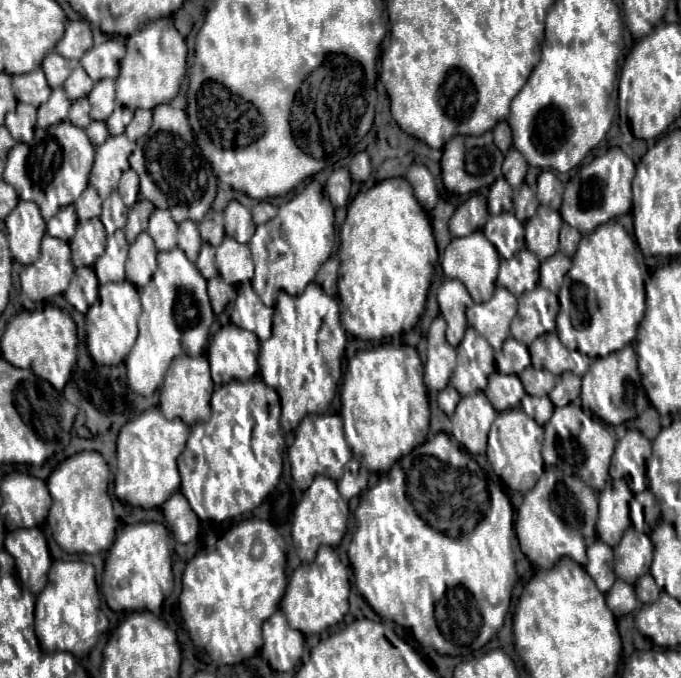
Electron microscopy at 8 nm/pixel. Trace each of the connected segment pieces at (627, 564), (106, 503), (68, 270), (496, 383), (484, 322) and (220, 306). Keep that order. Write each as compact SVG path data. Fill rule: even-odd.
M633 527L625 531L621 543L615 547L615 575L633 585L641 575L649 573L653 559L653 545L645 533L637 533Z
M81 451L65 459L47 479L53 499L49 517L55 519L53 537L67 553L101 553L113 545L117 517L109 497L109 467L97 451Z
M45 235L41 241L39 261L27 265L21 273L23 293L33 301L45 301L53 295L65 293L75 267L71 263L71 249L65 241Z
M493 373L489 375L489 385L485 389L485 395L489 397L489 401L497 411L505 411L519 407L521 399L525 397L525 389L517 375Z
M497 287L489 301L469 307L467 321L491 343L495 351L499 351L503 341L509 337L509 323L515 313L517 299L505 291L505 287Z
M221 277L209 279L207 291L209 291L209 299L211 299L211 307L213 307L215 315L219 315L225 309L225 305L233 299L233 287L227 285Z

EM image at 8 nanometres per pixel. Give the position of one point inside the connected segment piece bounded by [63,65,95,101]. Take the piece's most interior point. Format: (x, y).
(78, 85)

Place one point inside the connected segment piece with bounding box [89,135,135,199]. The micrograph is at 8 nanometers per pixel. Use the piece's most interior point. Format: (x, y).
(112, 158)

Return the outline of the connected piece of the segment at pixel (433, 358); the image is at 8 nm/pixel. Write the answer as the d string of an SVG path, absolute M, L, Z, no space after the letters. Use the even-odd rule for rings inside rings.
M435 317L427 333L427 363L425 385L429 391L441 391L447 387L455 369L455 349L445 339L445 319Z

